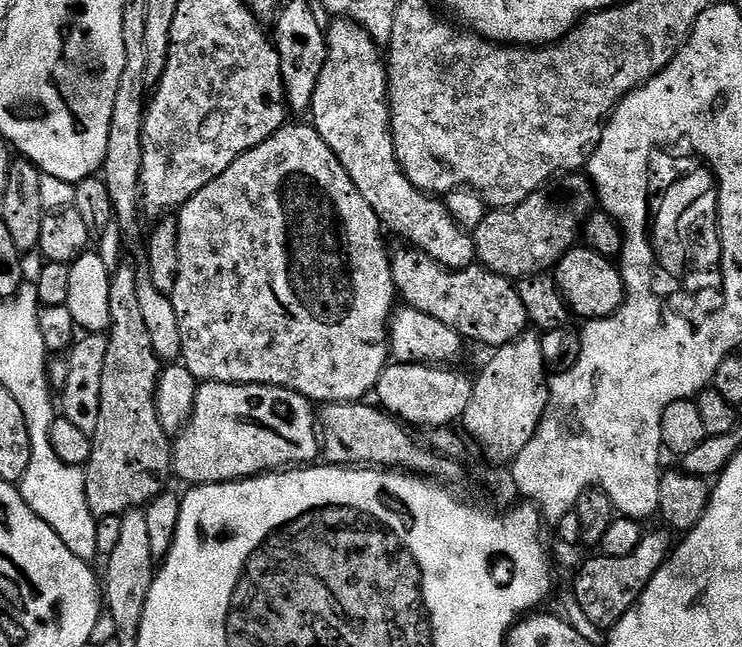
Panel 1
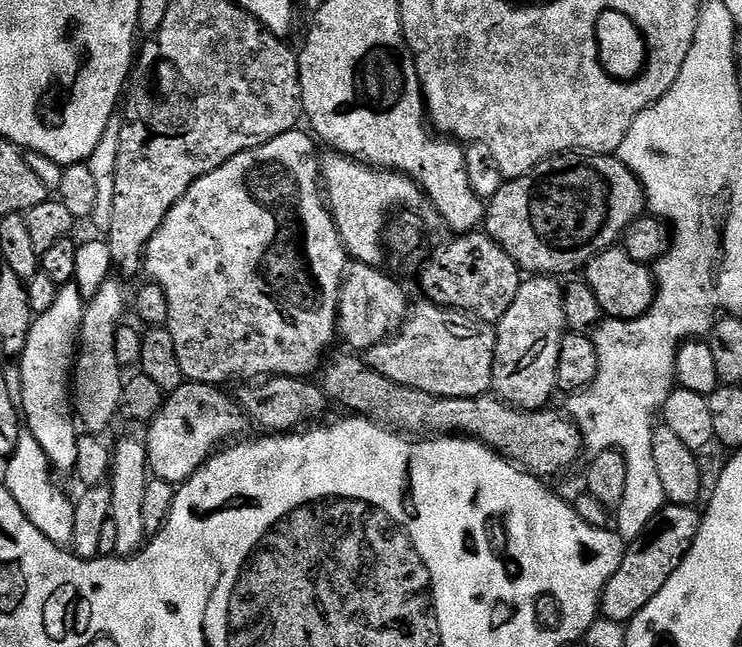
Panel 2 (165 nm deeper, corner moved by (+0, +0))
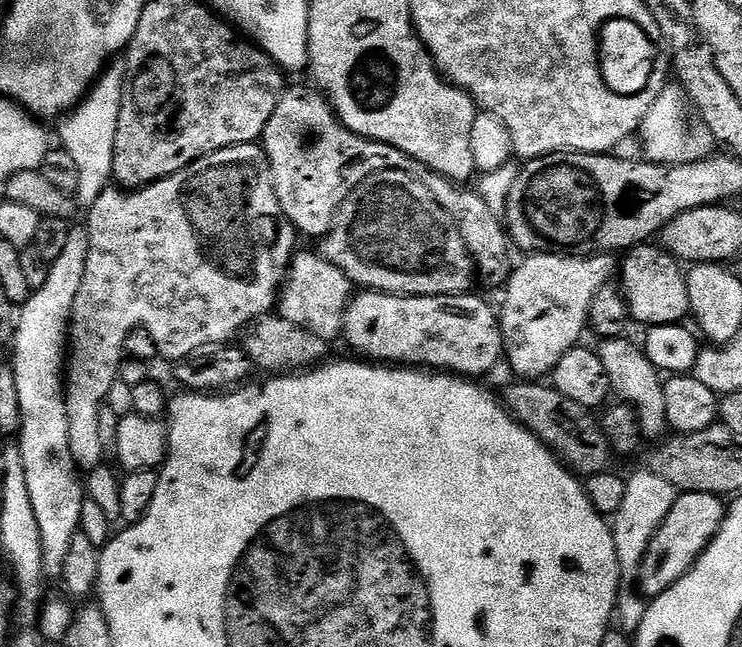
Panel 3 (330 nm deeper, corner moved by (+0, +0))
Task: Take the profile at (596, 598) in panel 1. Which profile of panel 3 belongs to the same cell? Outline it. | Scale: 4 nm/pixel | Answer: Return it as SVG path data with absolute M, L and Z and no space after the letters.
M680 492L674 506L670 506L670 514L658 526L654 538L644 555L638 573L638 591L645 598L655 598L670 590L700 561L700 556L724 521L726 504L721 497L705 492Z

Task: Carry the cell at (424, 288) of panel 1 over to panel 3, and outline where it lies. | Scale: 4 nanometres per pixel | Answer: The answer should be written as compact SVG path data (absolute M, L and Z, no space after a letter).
M289 87L285 91L262 137L262 147L272 166L272 177L276 183L278 202L286 214L286 218L296 227L297 233L304 235L305 232L308 236L322 238L336 223L340 207L344 205L348 195L363 180L382 170L402 170L406 174L417 176L419 180L424 181L430 194L434 194L434 198L438 198L438 206L442 206L452 215L452 220L458 226L458 230L472 255L474 272L479 283L481 280L488 288L503 289L507 285L508 279L512 277L514 245L508 235L501 213L490 210L490 206L486 206L486 198L482 198L479 190L472 189L471 192L471 187L455 184L450 178L437 172L431 172L425 164L418 162L418 158L410 158L410 154L406 154L394 146L383 144L377 140L367 140L364 136L354 134L336 116L335 108L328 103L328 97L315 87L307 87Z

